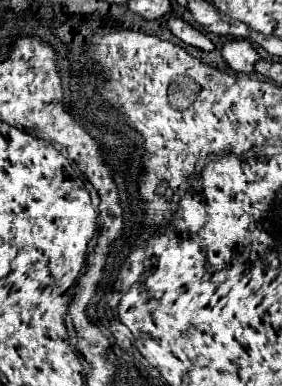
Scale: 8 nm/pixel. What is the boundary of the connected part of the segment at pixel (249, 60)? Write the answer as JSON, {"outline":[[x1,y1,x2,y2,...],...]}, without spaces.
{"outline":[[232,40,232,42,224,44,222,54,232,70,244,72,244,74,252,74,254,64,260,60,258,52,254,50,254,46,248,40]]}

